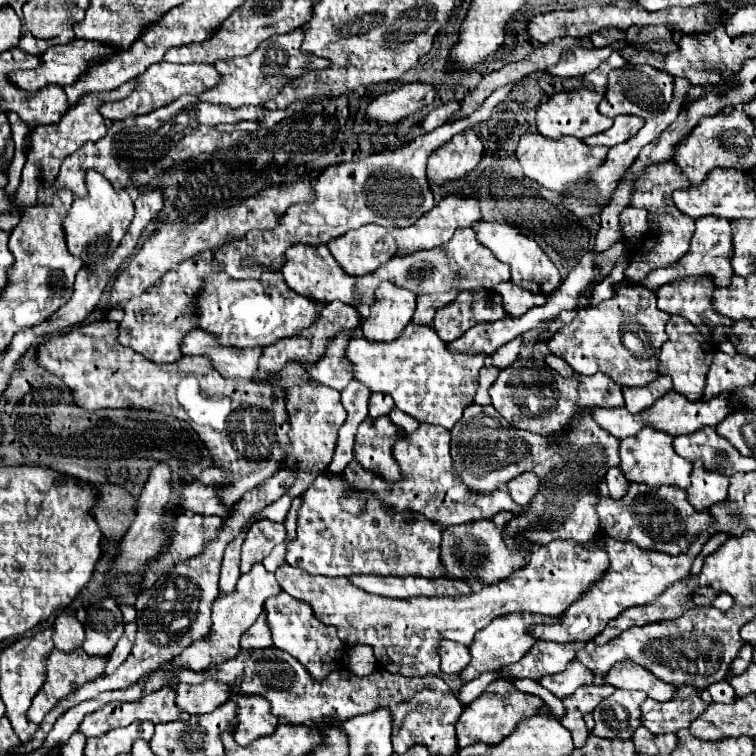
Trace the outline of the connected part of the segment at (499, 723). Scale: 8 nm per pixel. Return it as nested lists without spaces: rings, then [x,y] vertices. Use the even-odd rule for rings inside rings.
[[[498,679],[498,681],[490,683],[486,687],[486,691],[478,699],[474,699],[470,705],[464,707],[464,713],[460,715],[460,719],[456,723],[458,747],[462,749],[462,747],[466,747],[470,743],[476,743],[476,741],[482,741],[482,743],[500,743],[508,735],[512,735],[512,731],[516,729],[516,725],[522,719],[540,713],[542,707],[544,707],[544,701],[540,697],[522,693],[510,681]],[[528,699],[530,699],[530,705],[528,705]]]

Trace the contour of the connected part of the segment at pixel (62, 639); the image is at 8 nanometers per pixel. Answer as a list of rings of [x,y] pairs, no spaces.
[[[62,611],[54,623],[54,645],[56,645],[56,649],[70,653],[70,651],[78,649],[82,645],[82,641],[84,641],[82,623],[76,619],[74,613]]]

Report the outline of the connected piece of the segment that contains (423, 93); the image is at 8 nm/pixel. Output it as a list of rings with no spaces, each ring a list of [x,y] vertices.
[[[406,83],[400,89],[382,93],[380,97],[372,99],[368,105],[368,115],[372,119],[378,119],[382,125],[390,123],[394,125],[406,115],[412,115],[428,105],[432,105],[436,95],[436,87],[432,83]]]

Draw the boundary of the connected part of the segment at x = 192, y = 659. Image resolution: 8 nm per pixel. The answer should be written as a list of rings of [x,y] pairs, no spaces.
[[[256,563],[250,573],[240,575],[240,579],[238,579],[238,583],[236,583],[236,589],[234,589],[232,593],[220,593],[218,599],[214,601],[210,635],[208,635],[206,639],[198,641],[198,643],[192,643],[192,645],[186,647],[176,659],[172,659],[170,663],[166,663],[166,665],[162,665],[158,671],[154,671],[154,675],[150,675],[150,677],[146,679],[146,693],[144,693],[144,695],[154,693],[154,691],[158,691],[158,689],[170,685],[170,677],[166,675],[166,671],[168,671],[170,667],[184,667],[184,665],[186,665],[186,667],[190,667],[190,671],[206,671],[206,667],[216,667],[218,663],[224,663],[226,659],[234,659],[234,655],[238,655],[238,651],[240,651],[240,645],[238,645],[240,635],[242,635],[244,631],[248,631],[248,629],[256,623],[258,615],[260,615],[262,609],[264,609],[264,601],[266,601],[268,597],[278,595],[280,591],[282,591],[282,589],[278,587],[274,575],[268,573],[262,563]]]

